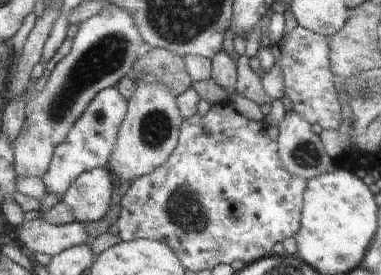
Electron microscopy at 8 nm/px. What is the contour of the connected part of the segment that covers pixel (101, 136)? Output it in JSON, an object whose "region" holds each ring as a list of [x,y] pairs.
{"region":[[[116,86],[105,89],[95,96],[87,111],[83,112],[81,118],[72,126],[67,139],[55,148],[51,166],[42,178],[48,193],[55,194],[61,200],[80,174],[99,167],[107,168],[117,144],[120,126],[127,115],[128,100]]]}

